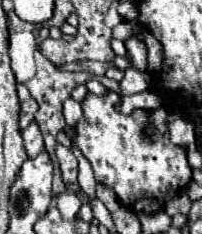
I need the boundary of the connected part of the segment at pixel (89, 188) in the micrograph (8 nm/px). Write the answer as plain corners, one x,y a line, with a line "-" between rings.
72,146
72,150
78,158
78,184
80,184
80,188
88,198
96,198
96,180
94,180
90,162
80,154
80,150
76,146

